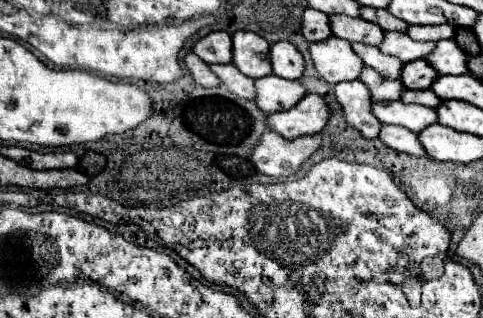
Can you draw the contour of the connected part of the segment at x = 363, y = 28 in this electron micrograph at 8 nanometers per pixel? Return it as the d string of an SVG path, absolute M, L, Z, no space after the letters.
M330 16L330 30L332 36L348 40L348 42L362 42L370 46L378 46L382 42L380 26L372 22L364 22L362 18L348 18L348 16Z

